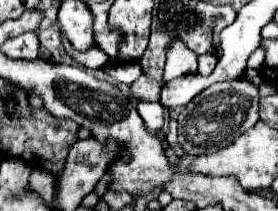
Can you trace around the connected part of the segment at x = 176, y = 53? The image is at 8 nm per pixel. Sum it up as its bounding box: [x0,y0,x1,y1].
[165,43,197,81]

